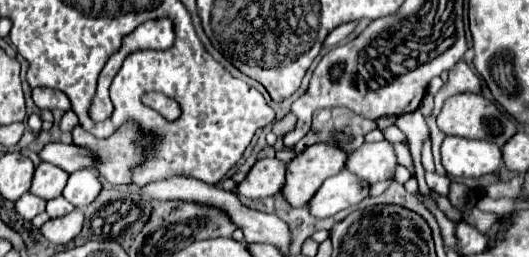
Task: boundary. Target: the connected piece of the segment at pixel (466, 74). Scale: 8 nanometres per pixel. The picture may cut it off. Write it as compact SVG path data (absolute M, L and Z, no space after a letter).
M461 60L461 62L457 62L457 64L449 70L449 80L447 80L447 84L435 94L435 114L439 114L443 102L445 102L449 96L463 94L463 92L481 92L481 80L479 80L477 74Z

